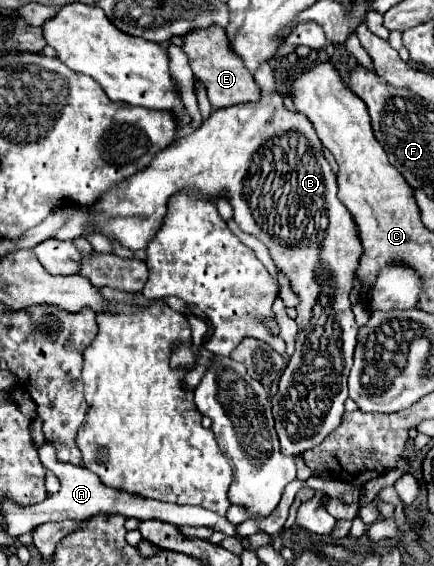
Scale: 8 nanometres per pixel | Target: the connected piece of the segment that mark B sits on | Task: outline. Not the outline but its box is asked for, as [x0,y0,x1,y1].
[53,64,363,456]

